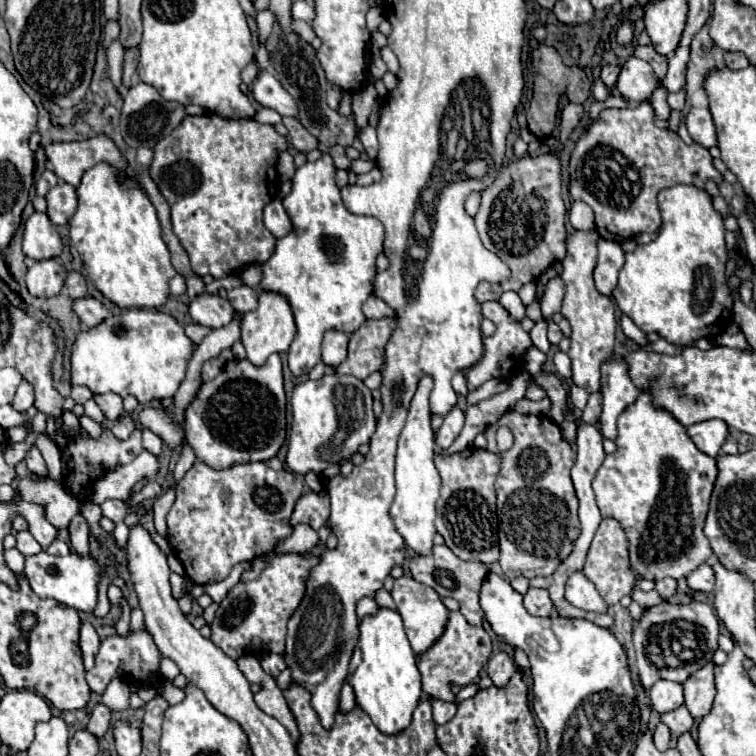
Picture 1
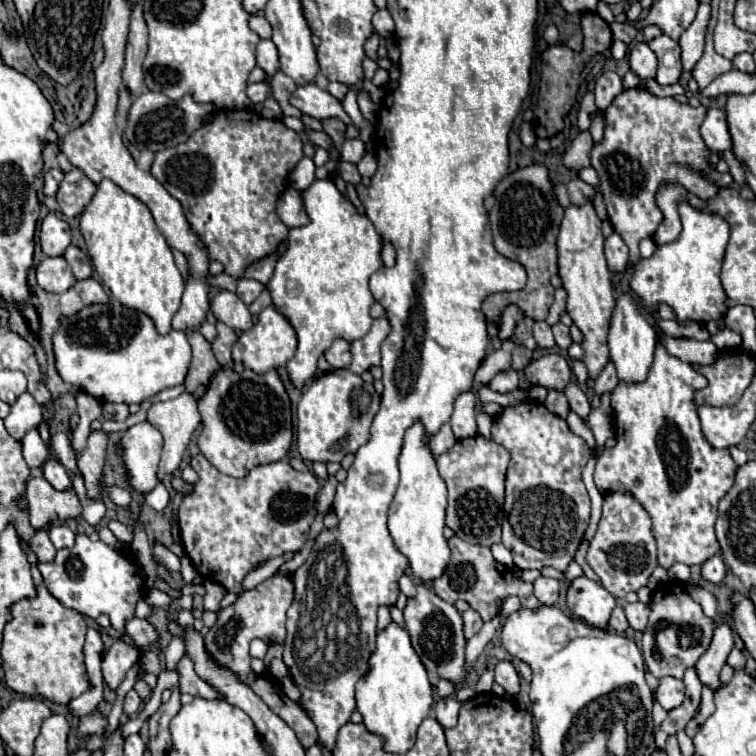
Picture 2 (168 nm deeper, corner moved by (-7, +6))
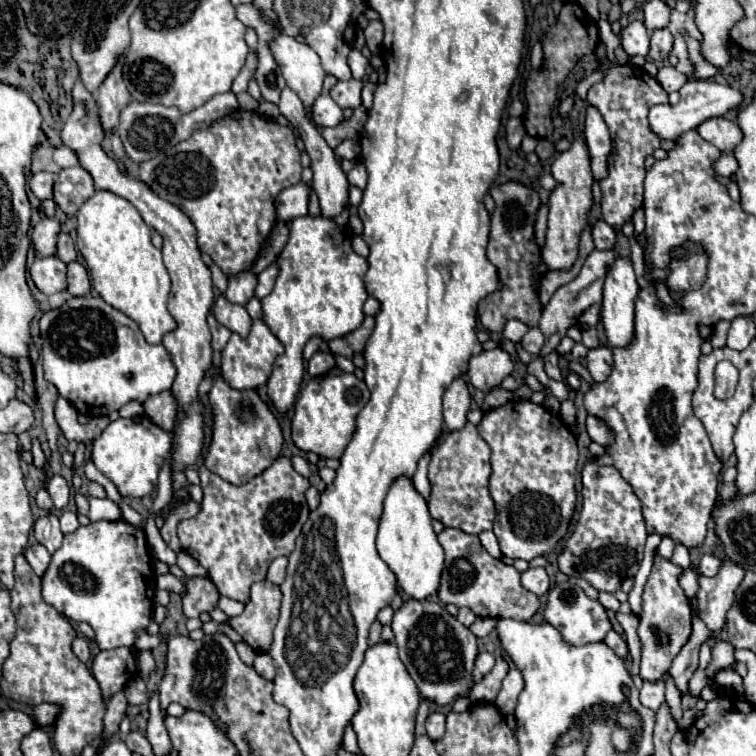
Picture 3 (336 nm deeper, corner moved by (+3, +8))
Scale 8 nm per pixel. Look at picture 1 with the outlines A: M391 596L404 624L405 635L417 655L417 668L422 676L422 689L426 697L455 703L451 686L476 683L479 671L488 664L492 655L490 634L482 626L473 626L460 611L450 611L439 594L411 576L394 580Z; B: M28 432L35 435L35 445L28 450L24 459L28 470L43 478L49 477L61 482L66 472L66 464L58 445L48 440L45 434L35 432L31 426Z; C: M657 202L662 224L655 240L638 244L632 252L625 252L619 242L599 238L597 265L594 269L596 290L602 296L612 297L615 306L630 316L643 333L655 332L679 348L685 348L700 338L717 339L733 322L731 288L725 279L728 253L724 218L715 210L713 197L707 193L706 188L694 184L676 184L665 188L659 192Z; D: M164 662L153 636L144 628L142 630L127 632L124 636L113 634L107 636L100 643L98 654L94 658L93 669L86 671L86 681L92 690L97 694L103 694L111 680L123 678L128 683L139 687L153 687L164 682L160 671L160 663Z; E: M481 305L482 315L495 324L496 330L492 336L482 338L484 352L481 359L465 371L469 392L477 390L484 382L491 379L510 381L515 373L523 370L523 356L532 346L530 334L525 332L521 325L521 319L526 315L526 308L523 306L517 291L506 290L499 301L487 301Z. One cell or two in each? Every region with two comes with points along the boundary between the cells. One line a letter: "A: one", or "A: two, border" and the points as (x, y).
A: two, border (450, 611), (442, 633), (429, 647), (418, 654)
B: two, border (36, 444), (44, 460), (48, 476)
C: two, border (626, 252), (623, 255), (624, 262), (618, 271), (617, 282), (611, 293), (612, 296)
D: one
E: two, border (498, 302), (515, 319), (520, 321)

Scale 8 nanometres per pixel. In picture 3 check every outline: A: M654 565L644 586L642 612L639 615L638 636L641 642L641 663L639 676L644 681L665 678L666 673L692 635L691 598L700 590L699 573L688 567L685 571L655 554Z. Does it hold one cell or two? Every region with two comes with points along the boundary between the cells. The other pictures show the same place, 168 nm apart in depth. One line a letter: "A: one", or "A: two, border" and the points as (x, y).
A: two, border (683, 571), (677, 580), (677, 584), (690, 600)

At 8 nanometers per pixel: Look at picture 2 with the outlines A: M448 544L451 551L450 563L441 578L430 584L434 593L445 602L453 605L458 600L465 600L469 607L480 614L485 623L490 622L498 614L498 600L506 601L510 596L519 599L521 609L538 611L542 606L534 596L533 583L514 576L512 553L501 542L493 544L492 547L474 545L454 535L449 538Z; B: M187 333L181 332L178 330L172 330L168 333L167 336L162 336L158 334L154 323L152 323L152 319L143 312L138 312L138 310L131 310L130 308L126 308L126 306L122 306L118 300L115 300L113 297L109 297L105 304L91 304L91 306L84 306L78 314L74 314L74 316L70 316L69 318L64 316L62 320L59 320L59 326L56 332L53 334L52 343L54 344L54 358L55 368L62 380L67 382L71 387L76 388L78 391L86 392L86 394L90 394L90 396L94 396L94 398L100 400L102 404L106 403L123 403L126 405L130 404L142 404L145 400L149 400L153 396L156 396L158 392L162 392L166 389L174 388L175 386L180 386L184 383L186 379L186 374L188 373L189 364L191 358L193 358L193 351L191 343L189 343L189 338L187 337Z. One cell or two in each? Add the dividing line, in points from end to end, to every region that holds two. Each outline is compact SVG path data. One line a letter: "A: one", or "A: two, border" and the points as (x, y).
A: two, border (491, 547), (490, 552), (493, 557), (500, 563), (512, 568)
B: one

